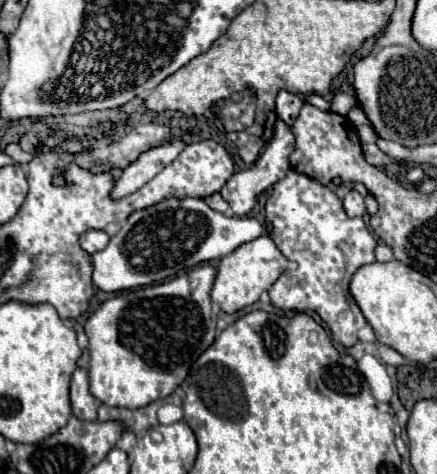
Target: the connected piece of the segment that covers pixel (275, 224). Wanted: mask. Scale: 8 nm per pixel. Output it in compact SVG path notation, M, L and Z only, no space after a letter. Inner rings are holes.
M294 168L272 186L264 210L268 236L274 240L282 256L296 264L296 268L284 270L268 290L272 304L286 312L286 300L290 300L290 312L316 312L330 328L336 342L346 348L354 346L358 342L358 330L366 324L366 318L350 296L348 282L360 266L374 262L376 238L370 234L362 218L346 216L342 200L328 186L310 180Z

